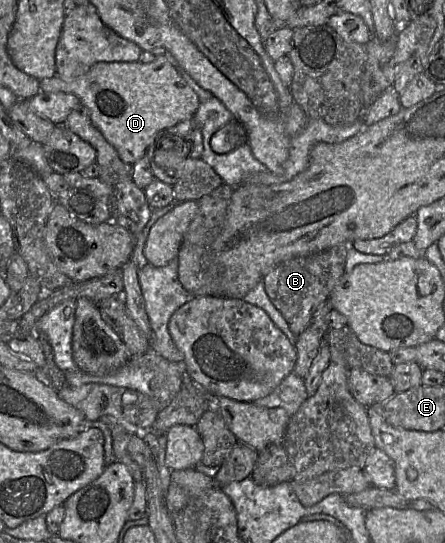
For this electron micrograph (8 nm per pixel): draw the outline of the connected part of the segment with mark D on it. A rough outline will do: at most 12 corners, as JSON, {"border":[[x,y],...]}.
{"border":[[166,55],[98,62],[72,93],[133,166],[192,119],[197,93]]}

